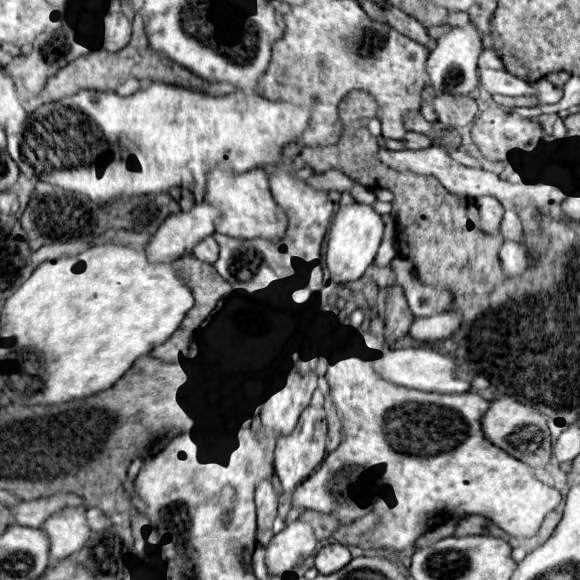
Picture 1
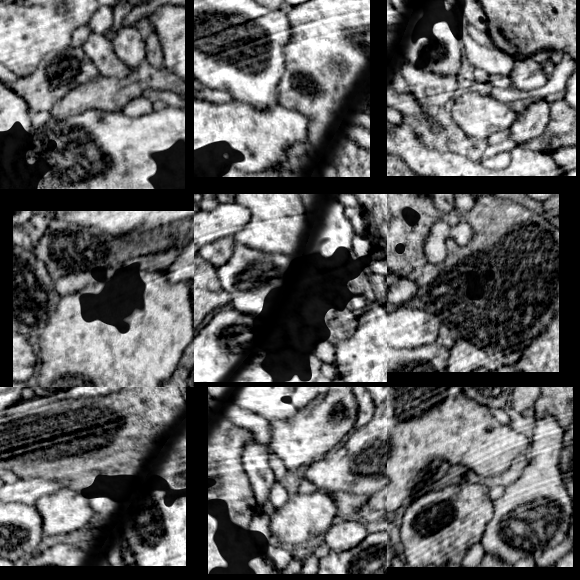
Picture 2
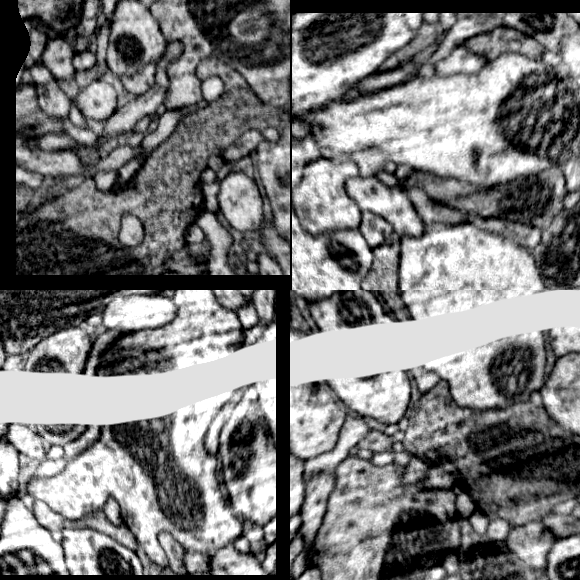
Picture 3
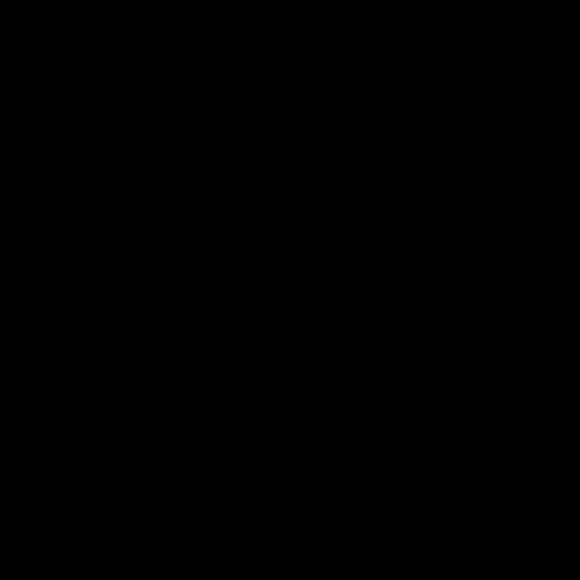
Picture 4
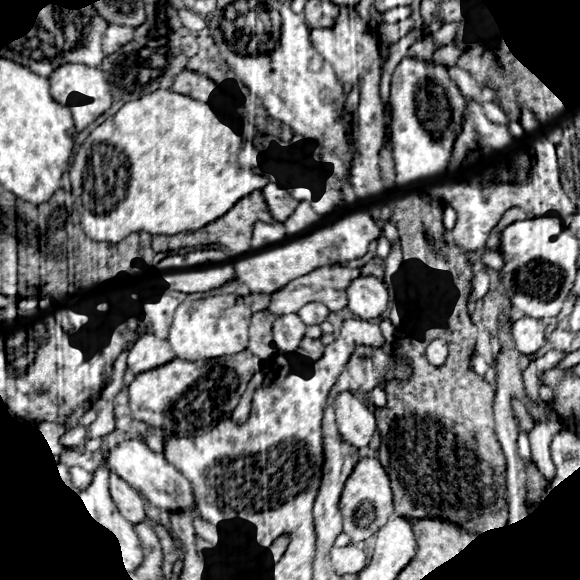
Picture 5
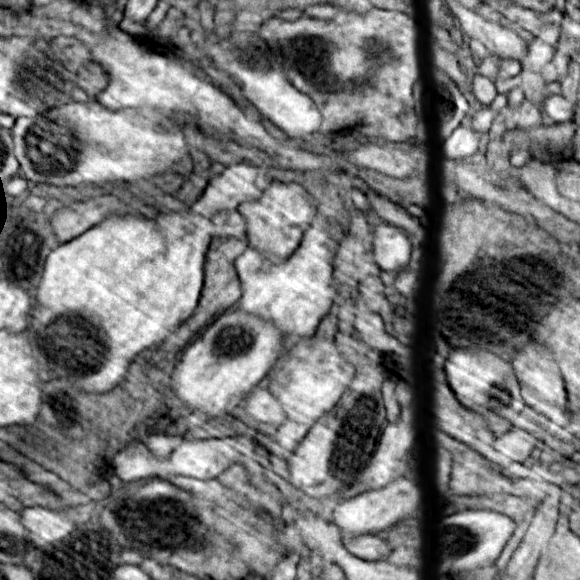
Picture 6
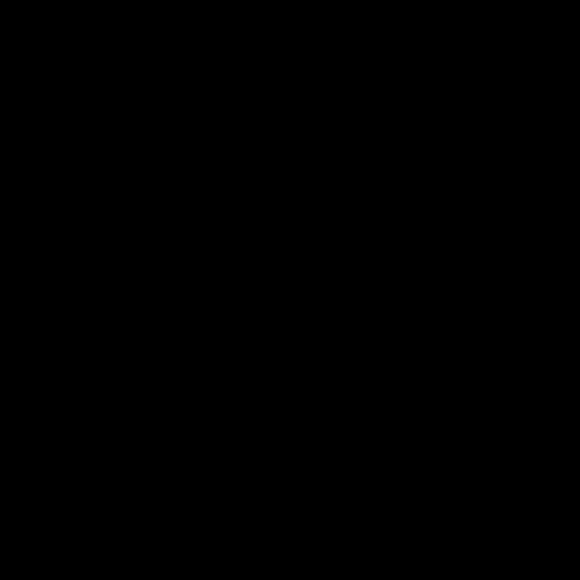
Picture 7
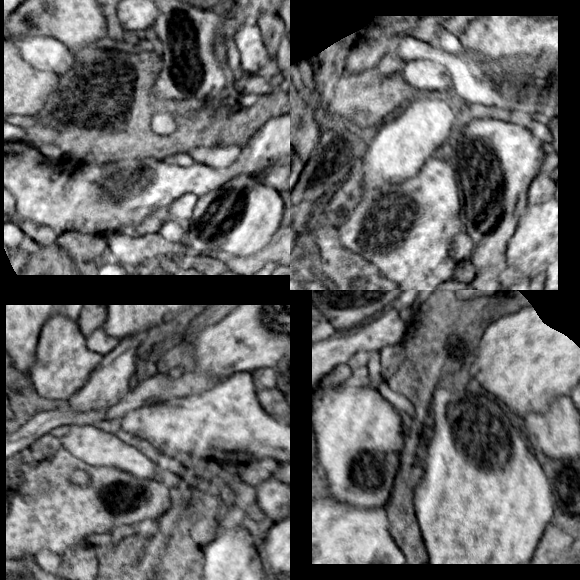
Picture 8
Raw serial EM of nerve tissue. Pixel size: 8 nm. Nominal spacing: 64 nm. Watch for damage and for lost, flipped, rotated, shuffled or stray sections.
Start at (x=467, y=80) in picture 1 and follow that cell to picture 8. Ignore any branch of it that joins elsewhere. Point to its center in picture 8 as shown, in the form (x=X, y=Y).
(x=239, y=214)

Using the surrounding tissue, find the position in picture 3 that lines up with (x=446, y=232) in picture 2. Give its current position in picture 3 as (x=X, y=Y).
(x=120, y=221)

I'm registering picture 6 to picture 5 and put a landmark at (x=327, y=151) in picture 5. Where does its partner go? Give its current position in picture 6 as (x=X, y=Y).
(x=213, y=157)

